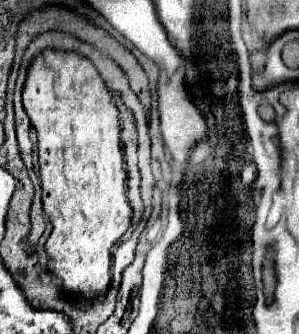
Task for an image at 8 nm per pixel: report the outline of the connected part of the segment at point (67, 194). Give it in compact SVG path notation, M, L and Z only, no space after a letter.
M46 51L44 57L36 59L36 65L30 65L28 77L26 77L26 85L24 85L24 93L22 93L22 101L24 101L24 109L32 121L32 127L38 133L38 175L40 175L40 183L42 183L42 199L44 199L44 213L48 215L50 223L52 223L52 233L44 245L46 253L48 253L48 269L62 279L62 287L66 293L70 295L82 295L84 299L94 299L102 293L106 293L110 289L112 283L112 275L110 275L110 249L112 245L128 231L130 227L130 217L132 217L132 209L126 197L128 191L128 175L126 175L126 165L124 165L124 155L122 155L122 145L120 145L120 117L118 117L118 109L112 101L110 91L106 89L106 85L102 83L102 77L98 75L98 71L94 71L94 65L80 57L78 53L66 53L66 51Z

